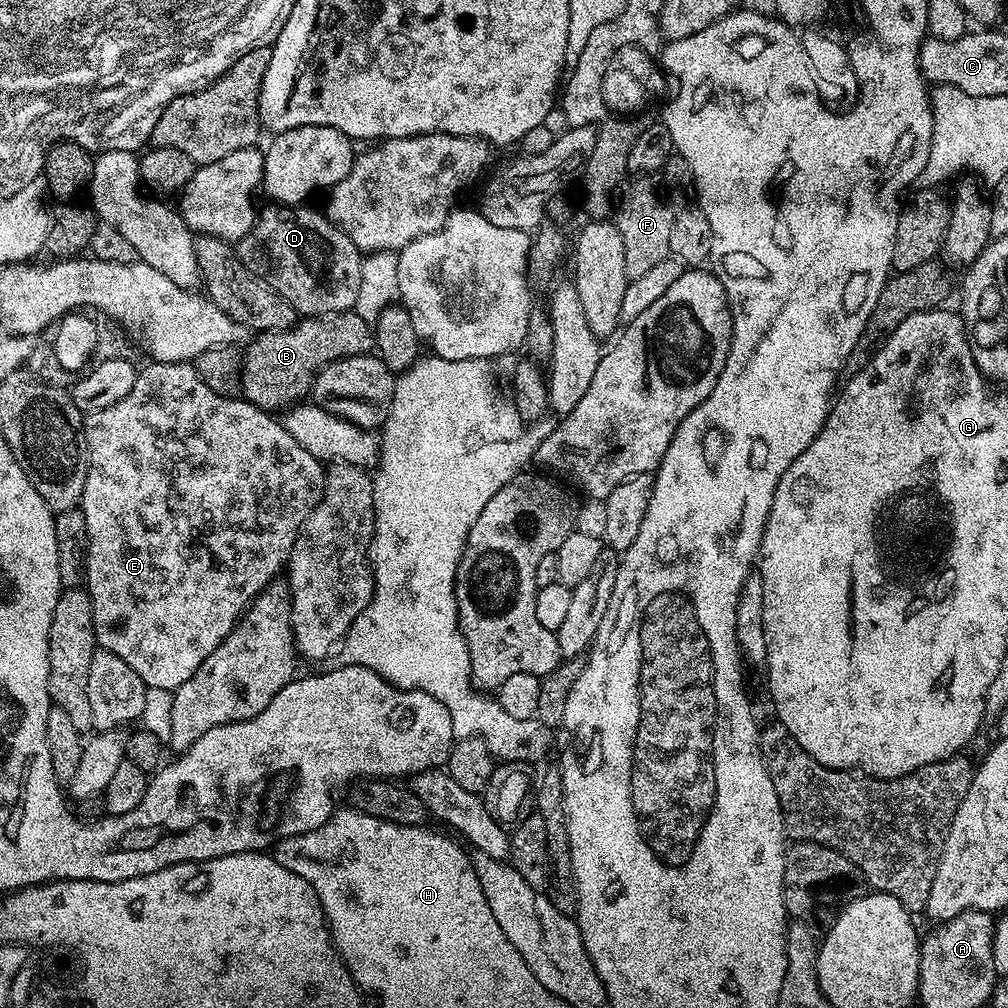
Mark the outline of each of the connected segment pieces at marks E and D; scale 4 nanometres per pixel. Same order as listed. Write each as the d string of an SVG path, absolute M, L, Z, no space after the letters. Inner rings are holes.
M148 362L145 368L141 367L136 373L136 381L134 386L130 386L130 392L121 400L113 404L107 404L105 408L91 409L84 418L84 442L88 453L88 473L86 474L86 486L82 490L82 498L78 507L84 511L86 518L86 534L88 535L88 571L86 573L86 591L92 600L92 609L94 610L94 634L96 635L96 643L105 652L118 654L118 658L122 658L122 662L126 662L126 666L130 666L130 670L134 670L134 674L138 674L138 678L142 678L142 682L148 688L166 688L175 690L182 686L182 682L186 682L198 670L198 666L202 666L202 662L206 662L209 654L215 650L222 641L232 633L236 626L237 620L240 619L247 605L251 604L252 599L258 595L267 584L271 584L277 579L276 572L285 567L288 562L288 556L292 552L292 547L296 541L296 535L300 533L300 525L304 523L306 513L313 507L315 501L319 500L324 494L324 473L325 465L314 455L310 454L310 450L306 450L302 446L298 446L298 442L294 442L294 438L290 438L290 434L284 429L283 423L279 419L276 420L271 411L254 406L250 401L243 398L233 398L223 396L214 390L210 390L210 386L206 386L206 382L202 382L202 378L195 370L191 363L182 364L161 364L159 362Z
M273 203L272 208L261 207L255 226L238 242L240 261L264 283L269 284L301 317L326 316L333 312L347 312L353 307L359 290L361 249L351 236L327 215L309 206Z

